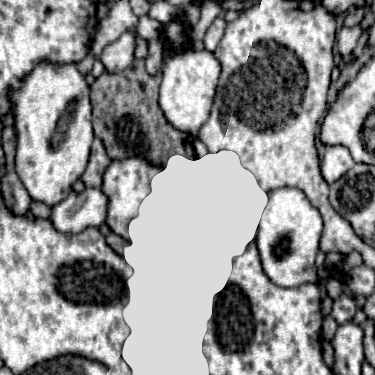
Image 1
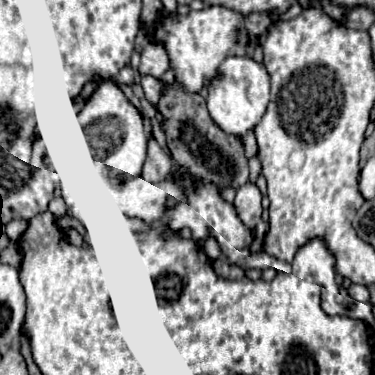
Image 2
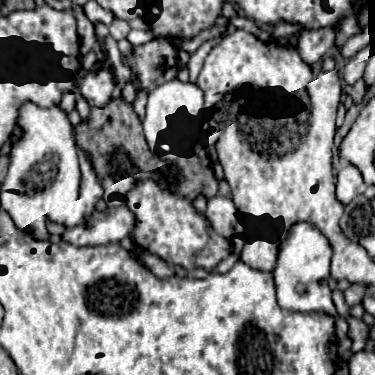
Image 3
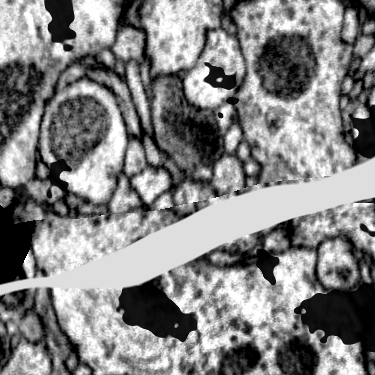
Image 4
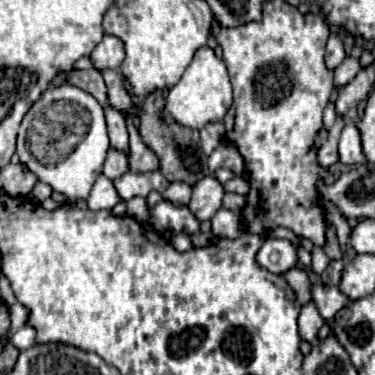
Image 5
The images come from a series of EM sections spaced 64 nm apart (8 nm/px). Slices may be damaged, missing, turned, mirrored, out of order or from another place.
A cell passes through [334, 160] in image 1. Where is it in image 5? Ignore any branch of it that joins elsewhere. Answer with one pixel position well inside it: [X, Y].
[350, 146]

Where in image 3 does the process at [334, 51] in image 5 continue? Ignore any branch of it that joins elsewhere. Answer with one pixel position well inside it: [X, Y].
[313, 45]

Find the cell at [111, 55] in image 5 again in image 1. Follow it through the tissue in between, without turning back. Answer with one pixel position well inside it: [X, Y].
[117, 56]

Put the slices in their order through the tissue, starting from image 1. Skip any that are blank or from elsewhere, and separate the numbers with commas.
1, 3, 2, 4, 5

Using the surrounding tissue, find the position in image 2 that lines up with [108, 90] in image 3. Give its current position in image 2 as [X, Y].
[170, 58]

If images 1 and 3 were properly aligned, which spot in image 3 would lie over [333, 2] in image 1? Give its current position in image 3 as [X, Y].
[310, 42]

